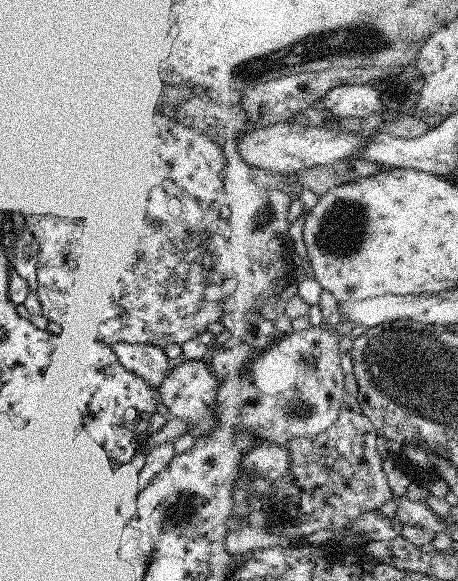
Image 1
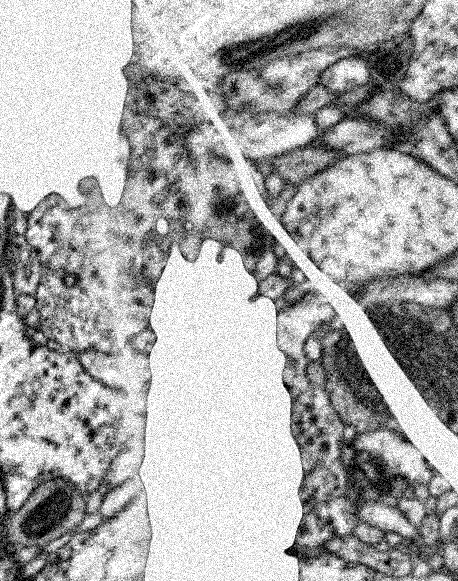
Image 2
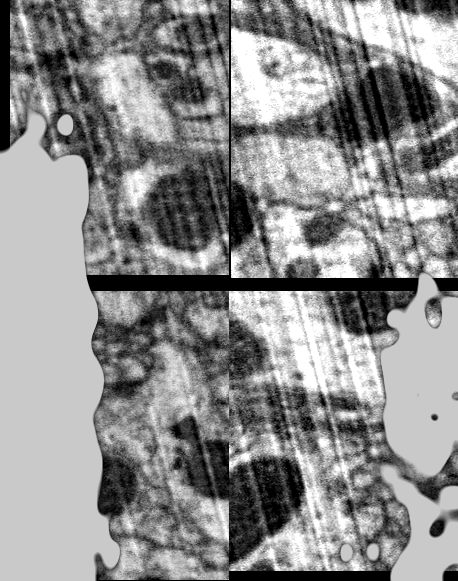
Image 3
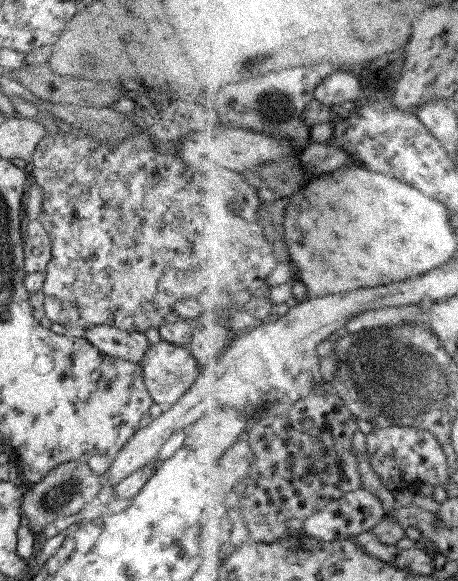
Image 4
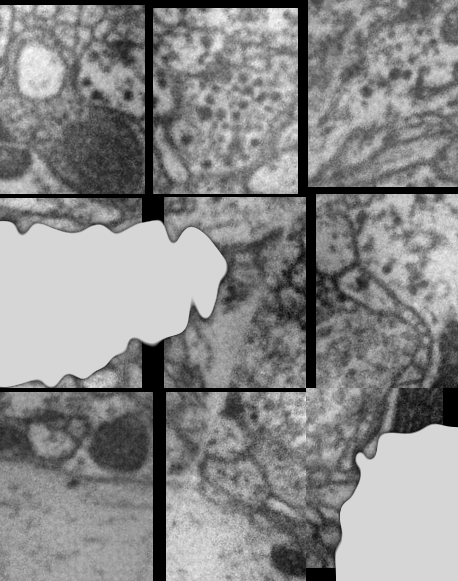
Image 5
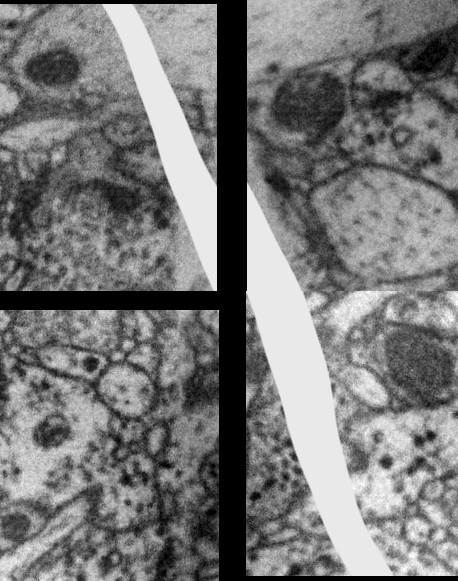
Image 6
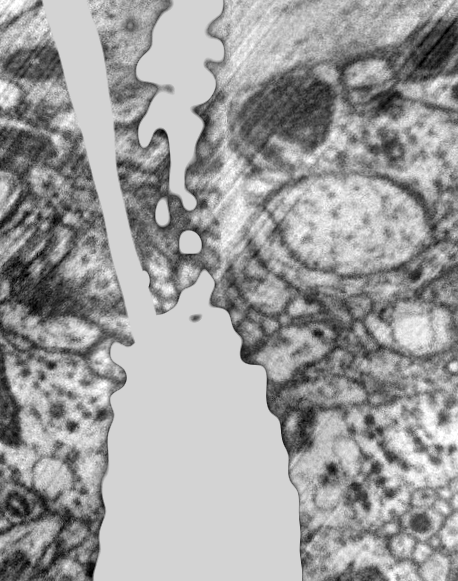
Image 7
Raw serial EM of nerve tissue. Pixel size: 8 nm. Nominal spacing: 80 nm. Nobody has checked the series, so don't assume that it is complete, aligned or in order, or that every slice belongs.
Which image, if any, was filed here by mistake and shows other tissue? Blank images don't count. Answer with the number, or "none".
3

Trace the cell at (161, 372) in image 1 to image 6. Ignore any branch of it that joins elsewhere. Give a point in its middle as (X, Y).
(86, 365)

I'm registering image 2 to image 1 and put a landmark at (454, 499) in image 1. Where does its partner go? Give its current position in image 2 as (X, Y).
(410, 495)

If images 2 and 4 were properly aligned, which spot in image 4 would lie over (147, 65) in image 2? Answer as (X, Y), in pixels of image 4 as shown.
(152, 73)

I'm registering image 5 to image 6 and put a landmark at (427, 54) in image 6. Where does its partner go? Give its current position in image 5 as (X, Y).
(0, 447)

